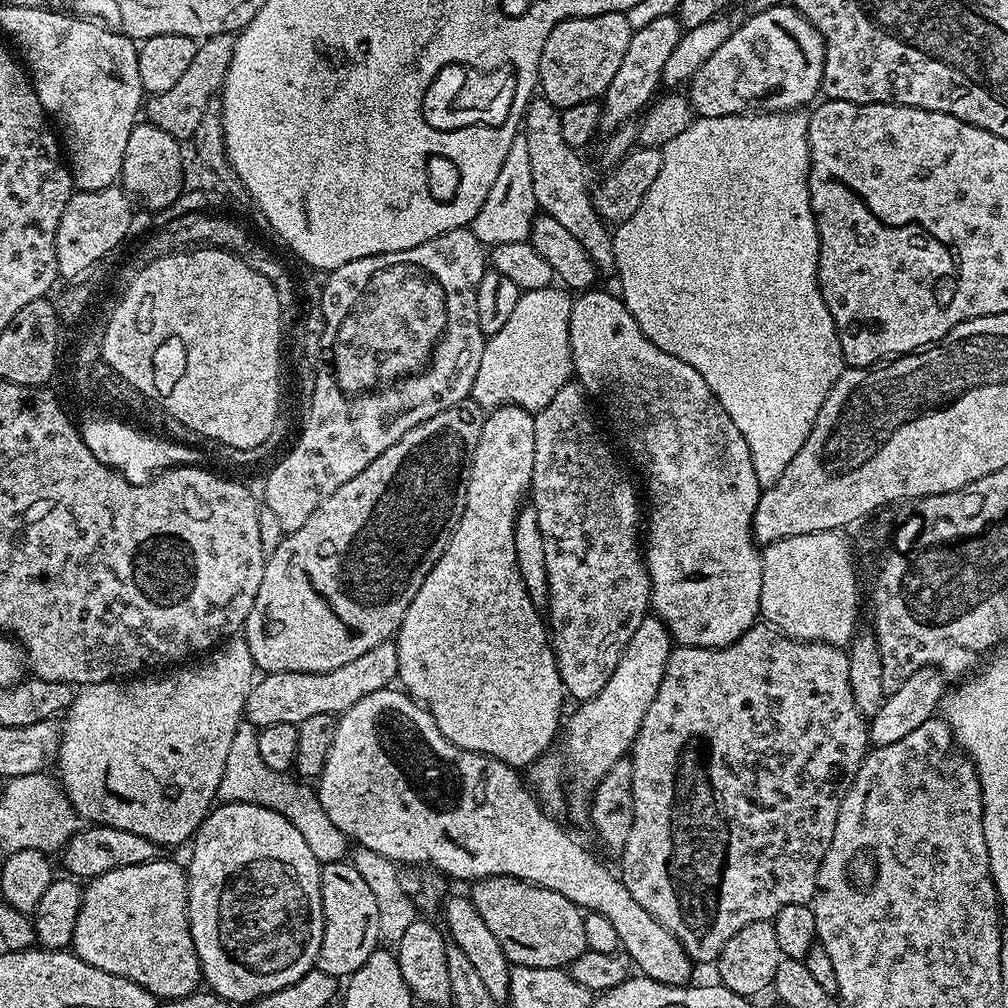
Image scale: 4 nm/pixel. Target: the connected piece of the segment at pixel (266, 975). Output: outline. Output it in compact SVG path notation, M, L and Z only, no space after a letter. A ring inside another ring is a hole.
M220 802L205 816L200 827L197 828L192 848L192 861L186 864L188 878L188 925L194 942L194 952L200 963L200 974L203 983L217 996L227 1000L229 1005L251 1005L252 1001L262 998L266 994L274 994L274 990L282 990L282 986L290 986L298 982L307 972L317 967L316 956L322 946L324 933L324 911L322 910L322 894L320 893L321 862L314 858L310 846L306 846L306 838L298 834L298 830L281 812L272 808L246 802L229 804Z

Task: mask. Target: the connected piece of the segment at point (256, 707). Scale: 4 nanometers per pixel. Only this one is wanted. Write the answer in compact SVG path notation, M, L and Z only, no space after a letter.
M385 642L332 672L269 672L261 675L252 685L246 709L247 723L261 729L275 724L298 726L306 722L310 714L336 716L354 706L358 698L366 698L366 694L374 694L374 690L389 687L397 679L397 670L396 645Z

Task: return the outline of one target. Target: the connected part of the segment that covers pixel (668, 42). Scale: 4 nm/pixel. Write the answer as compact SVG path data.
M672 14L658 17L649 25L633 31L630 47L626 50L626 58L622 58L618 74L614 74L614 79L602 97L600 128L606 130L605 133L611 134L617 128L627 125L631 116L639 117L649 107L650 101L657 95L656 87L661 87L664 67L670 59L670 54L674 54L674 46L678 46L681 35L682 25Z

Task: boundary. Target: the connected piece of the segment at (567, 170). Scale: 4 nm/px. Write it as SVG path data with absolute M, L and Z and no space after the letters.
M543 98L527 101L522 112L522 134L527 137L530 146L530 174L534 178L534 198L539 211L554 218L562 227L574 234L582 242L594 266L601 272L616 272L616 246L609 225L596 213L590 195L590 183L584 173L584 160L577 149L569 146L564 140L564 131L560 121L562 112Z

